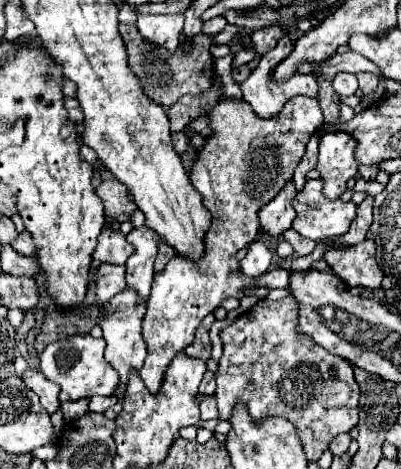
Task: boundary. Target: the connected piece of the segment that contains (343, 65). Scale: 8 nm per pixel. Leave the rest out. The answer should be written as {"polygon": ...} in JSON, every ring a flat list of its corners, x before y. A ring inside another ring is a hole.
{"polygon":[[347,51,343,55,333,55,325,65,317,67,313,73,323,73,325,79,333,79,335,73,339,73,339,71,347,71,347,73,369,71,377,77,383,77,383,75,379,75,379,69,375,69,375,63,371,63,367,57,363,57,355,51]]}

